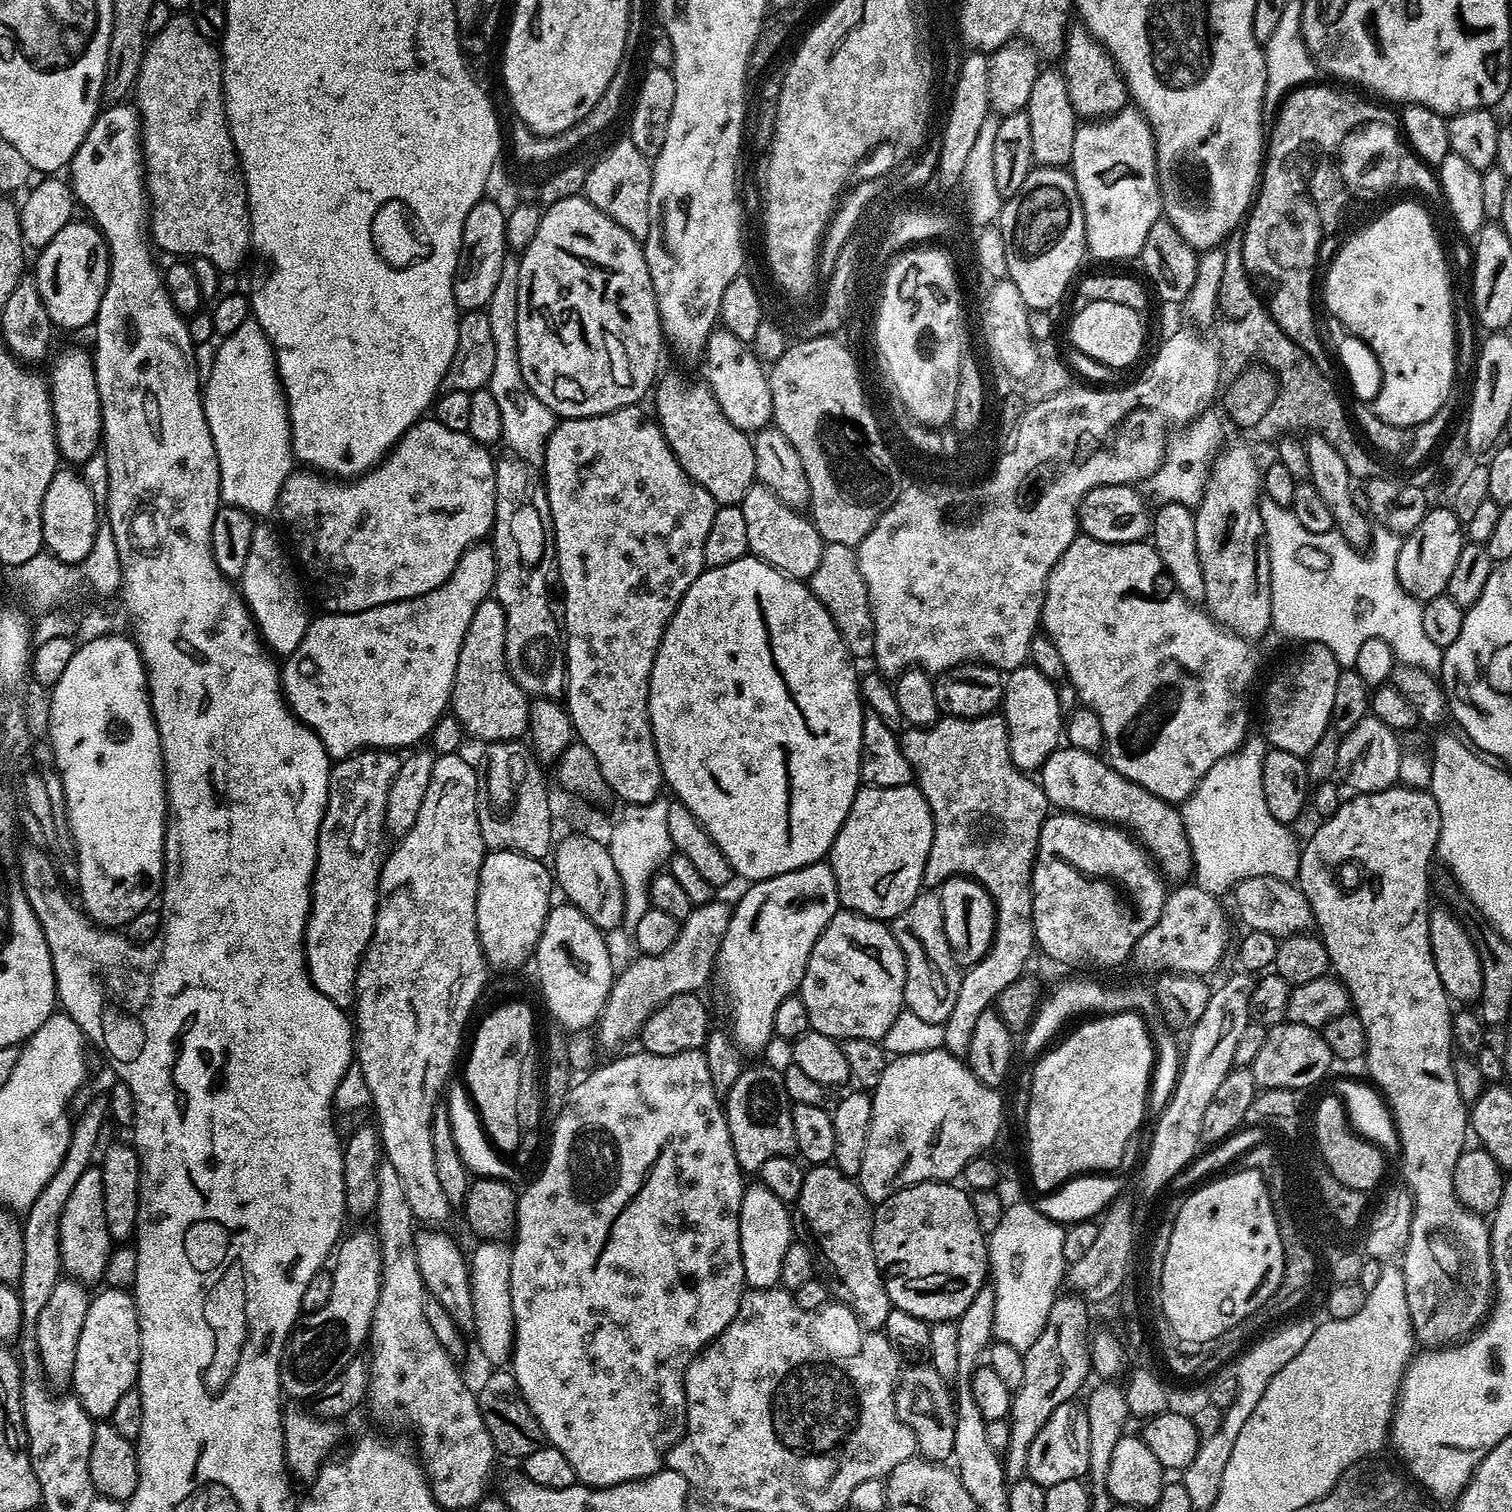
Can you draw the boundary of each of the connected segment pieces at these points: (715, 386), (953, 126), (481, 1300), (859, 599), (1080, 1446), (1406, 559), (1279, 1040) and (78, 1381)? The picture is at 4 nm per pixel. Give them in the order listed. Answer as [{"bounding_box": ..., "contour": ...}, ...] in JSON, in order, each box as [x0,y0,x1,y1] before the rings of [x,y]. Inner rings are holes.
[{"bounding_box":[702,327,773,434],"contour":[[[717,327],[706,342],[702,363],[703,379],[714,394],[718,406],[722,406],[722,414],[726,414],[726,418],[734,422],[738,430],[755,434],[773,423],[768,372],[749,345],[734,338],[734,334],[724,327]]]},{"bounding_box":[935,51,990,188],"contour":[[[973,51],[972,56],[965,55],[960,62],[960,73],[956,76],[952,92],[952,105],[948,108],[948,117],[944,120],[944,133],[940,136],[940,153],[935,153],[936,170],[935,183],[940,183],[944,188],[956,188],[962,178],[962,170],[966,167],[966,157],[969,156],[974,141],[978,138],[978,130],[982,130],[982,122],[990,114],[988,103],[990,102],[990,70],[988,69],[988,56],[983,52]]]},{"bounding_box":[468,1240,516,1366],"contour":[[[486,1240],[477,1243],[477,1248],[470,1252],[468,1265],[468,1281],[472,1287],[472,1309],[474,1318],[472,1328],[476,1332],[476,1344],[480,1352],[492,1363],[492,1366],[504,1366],[511,1361],[512,1343],[516,1337],[516,1323],[514,1322],[514,1306],[510,1302],[510,1258],[512,1249],[507,1243],[498,1240]]]},{"bounding_box":[806,544,874,661],"contour":[[[825,544],[818,570],[814,570],[814,574],[807,577],[806,583],[814,598],[818,598],[818,602],[826,606],[834,626],[838,626],[838,634],[842,634],[842,642],[848,655],[857,661],[869,659],[874,650],[874,618],[868,587],[862,578],[862,570],[858,570],[855,548],[841,544]]]},{"bounding_box":[1027,1399,1090,1489],"contour":[[[1075,1399],[1067,1400],[1038,1430],[1034,1442],[1030,1442],[1028,1451],[1027,1479],[1040,1484],[1044,1489],[1054,1486],[1054,1482],[1080,1480],[1088,1475],[1090,1462],[1090,1422],[1088,1410],[1083,1403],[1076,1404]]]},{"bounding_box":[1398,507,1466,602],"contour":[[[1429,507],[1428,513],[1418,522],[1413,532],[1403,537],[1398,550],[1398,582],[1406,594],[1410,594],[1421,602],[1443,596],[1447,593],[1450,574],[1458,563],[1458,554],[1462,554],[1466,543],[1466,528],[1454,515],[1451,507]]]},{"bounding_box":[1251,1022,1334,1090],"contour":[[[1285,1022],[1268,1029],[1266,1042],[1262,1050],[1258,1050],[1258,1058],[1254,1058],[1251,1070],[1261,1089],[1299,1090],[1318,1083],[1331,1064],[1334,1064],[1332,1051],[1317,1029]]]},{"bounding_box":[70,1287,140,1418],"contour":[[[109,1287],[103,1291],[89,1302],[70,1379],[71,1391],[93,1418],[111,1417],[122,1394],[137,1387],[140,1375],[140,1327],[133,1293]]]}]

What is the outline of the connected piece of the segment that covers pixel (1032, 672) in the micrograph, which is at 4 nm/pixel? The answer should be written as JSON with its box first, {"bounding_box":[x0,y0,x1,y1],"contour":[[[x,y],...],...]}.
{"bounding_box":[1002,666,1062,773],"contour":[[[1025,666],[1007,673],[1004,680],[1002,715],[1008,727],[1010,758],[1021,772],[1039,773],[1054,749],[1062,744],[1062,715],[1059,710],[1057,685],[1036,668]]]}

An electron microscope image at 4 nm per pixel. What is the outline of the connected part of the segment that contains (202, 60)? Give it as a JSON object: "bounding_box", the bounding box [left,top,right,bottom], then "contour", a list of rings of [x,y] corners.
{"bounding_box":[134,14,252,274],"contour":[[[173,14],[170,16],[169,21],[166,22],[166,26],[162,27],[160,33],[153,35],[151,39],[147,41],[144,57],[142,58],[142,66],[140,67],[140,73],[136,79],[136,86],[134,89],[134,104],[140,114],[140,135],[142,137],[142,151],[144,154],[144,175],[146,177],[146,187],[148,190],[148,198],[150,201],[150,240],[157,249],[160,248],[164,252],[173,252],[173,257],[176,258],[195,258],[201,256],[206,258],[210,262],[214,262],[214,266],[219,268],[221,273],[228,274],[232,272],[244,259],[247,258],[248,252],[250,256],[250,249],[252,248],[252,221],[248,219],[248,188],[244,184],[244,171],[240,169],[240,157],[236,155],[236,147],[232,141],[232,135],[228,129],[228,116],[224,112],[224,66],[222,63],[221,53],[218,51],[217,45],[213,41],[208,40],[202,34],[198,34],[198,26],[194,26],[191,15],[188,14]]]}

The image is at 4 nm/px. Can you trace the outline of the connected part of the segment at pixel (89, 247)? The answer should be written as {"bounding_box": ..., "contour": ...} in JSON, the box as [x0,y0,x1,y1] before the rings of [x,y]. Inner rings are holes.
{"bounding_box":[34,218,108,328],"contour":[[[80,218],[73,219],[72,223],[62,226],[46,247],[39,249],[36,260],[34,279],[38,286],[38,294],[42,294],[42,302],[46,302],[46,314],[50,314],[53,325],[60,328],[84,328],[96,319],[96,312],[102,302],[102,294],[108,285],[108,246],[100,229],[91,222],[83,224]]]}

